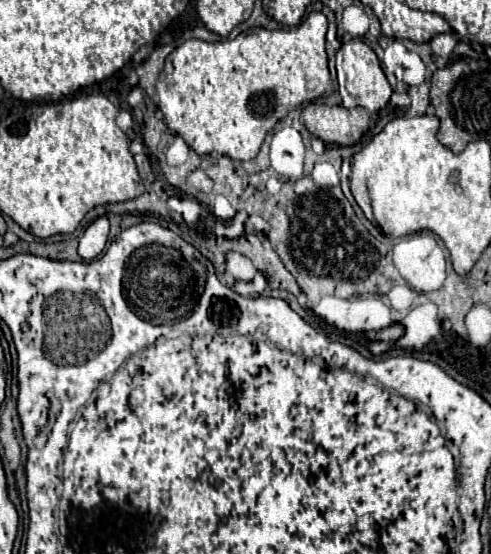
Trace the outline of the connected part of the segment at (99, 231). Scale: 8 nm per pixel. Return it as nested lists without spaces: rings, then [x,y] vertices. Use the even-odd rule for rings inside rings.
[[[102,216],[98,218],[96,222],[92,222],[88,226],[88,230],[84,232],[84,236],[80,238],[80,244],[78,244],[78,254],[84,258],[84,260],[94,260],[106,246],[106,240],[108,240],[108,230],[110,230],[110,224],[108,220]]]

